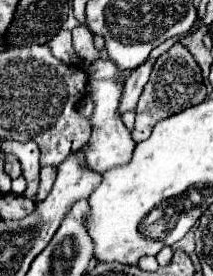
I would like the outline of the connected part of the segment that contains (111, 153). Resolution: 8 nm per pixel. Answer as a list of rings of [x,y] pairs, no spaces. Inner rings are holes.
[[[107,79],[107,81],[89,81],[87,83],[87,91],[95,101],[95,113],[91,117],[91,139],[89,139],[89,147],[85,147],[85,159],[87,165],[93,171],[105,171],[111,167],[119,167],[131,161],[133,157],[133,149],[135,149],[135,141],[131,137],[131,131],[123,125],[123,121],[117,117],[117,105],[119,105],[119,97],[121,97],[121,89],[123,85]]]

